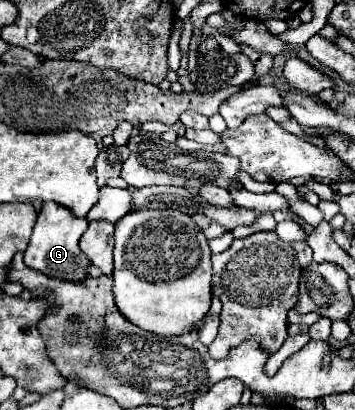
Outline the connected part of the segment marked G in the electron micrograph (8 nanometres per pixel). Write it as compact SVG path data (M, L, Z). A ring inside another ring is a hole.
M53 201L43 203L43 209L41 209L41 213L37 217L35 227L33 227L29 247L23 253L25 265L29 269L41 271L47 277L55 277L55 279L65 279L65 281L81 281L81 279L85 279L89 259L83 257L81 251L79 251L79 237L87 231L87 225L89 225L87 219L75 217L63 205L57 205Z

